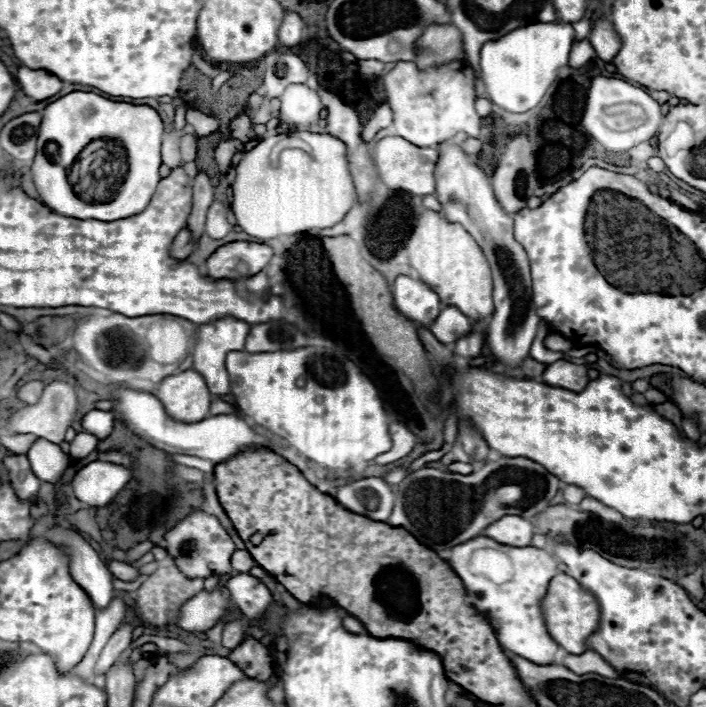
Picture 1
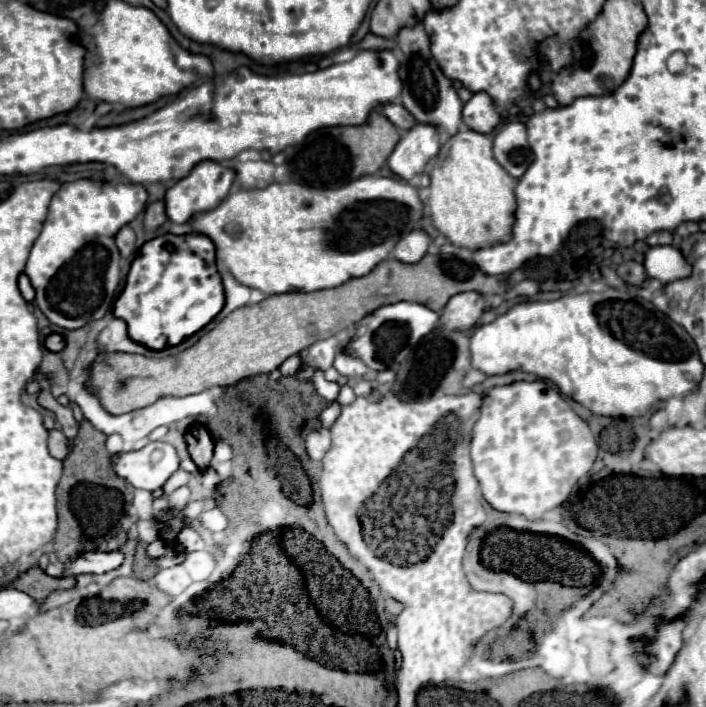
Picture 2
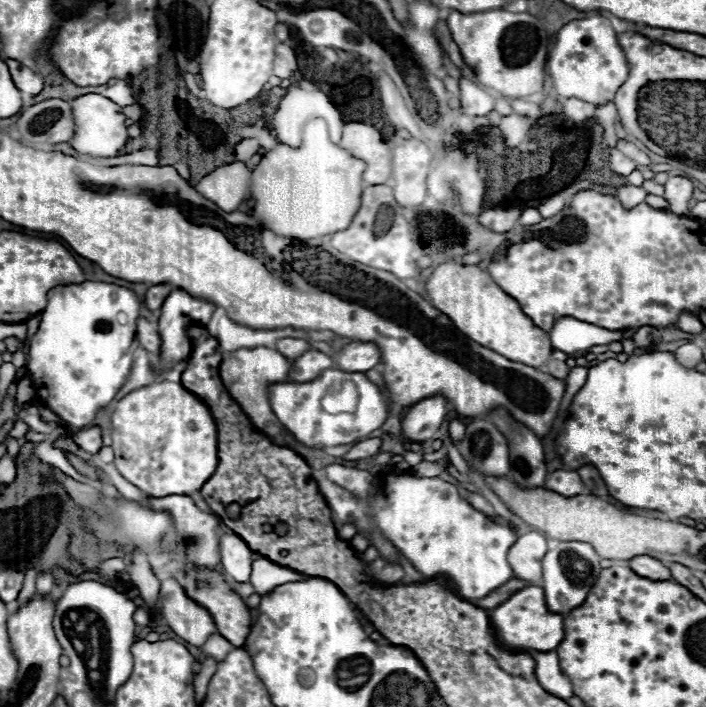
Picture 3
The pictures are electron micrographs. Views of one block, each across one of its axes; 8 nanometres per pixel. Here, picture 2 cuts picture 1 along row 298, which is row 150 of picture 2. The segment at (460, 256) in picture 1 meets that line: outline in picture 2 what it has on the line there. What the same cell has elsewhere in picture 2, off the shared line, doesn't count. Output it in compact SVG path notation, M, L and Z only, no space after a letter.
M460 130L448 138L430 172L430 198L428 212L432 224L454 246L478 250L490 246L490 242L502 242L510 234L510 222L514 222L514 186L516 178L510 178L492 156L492 134L478 134L474 130Z

